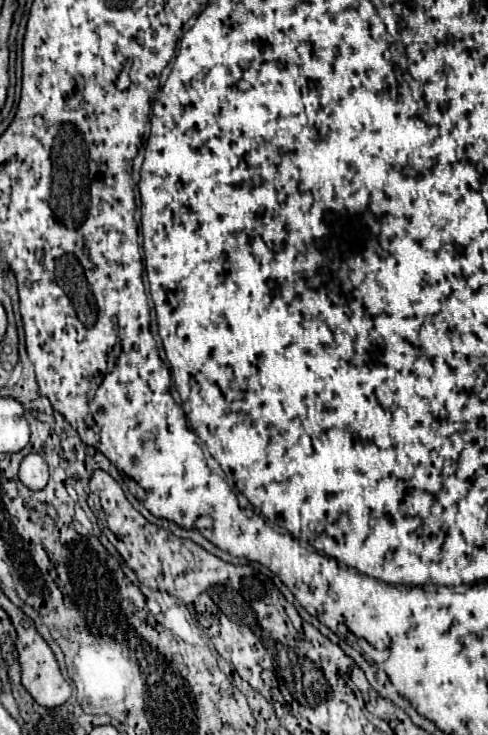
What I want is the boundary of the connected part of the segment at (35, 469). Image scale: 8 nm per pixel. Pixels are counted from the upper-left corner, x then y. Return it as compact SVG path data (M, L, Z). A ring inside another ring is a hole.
M28 454L20 464L20 482L30 490L42 490L48 484L48 464L38 454Z

